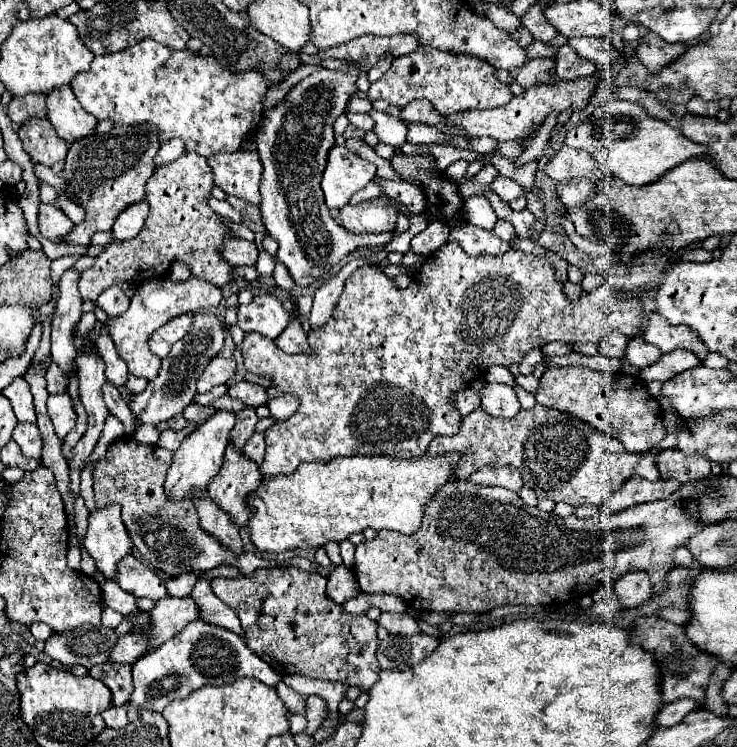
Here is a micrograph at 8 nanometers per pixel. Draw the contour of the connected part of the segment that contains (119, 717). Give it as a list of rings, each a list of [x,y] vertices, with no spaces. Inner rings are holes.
[[[112,705],[112,707],[108,707],[108,709],[102,713],[102,717],[104,717],[104,721],[106,721],[108,727],[120,729],[120,727],[124,727],[124,725],[128,723],[128,719],[126,719],[126,705],[122,705],[122,707]]]

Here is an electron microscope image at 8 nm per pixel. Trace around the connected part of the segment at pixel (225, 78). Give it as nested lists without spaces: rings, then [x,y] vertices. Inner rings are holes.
[[[152,39],[140,41],[118,53],[94,57],[90,71],[76,75],[70,87],[84,111],[94,115],[98,121],[108,119],[118,127],[148,123],[156,129],[160,143],[178,137],[184,139],[186,151],[194,151],[202,157],[210,157],[222,151],[236,151],[244,141],[244,135],[254,133],[258,127],[264,113],[262,101],[270,89],[260,71],[232,73],[228,67],[222,67],[214,55],[204,57],[192,49],[172,51]]]

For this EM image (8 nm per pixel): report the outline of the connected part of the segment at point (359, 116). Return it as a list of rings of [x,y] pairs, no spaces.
[[[346,113],[346,115],[354,127],[358,127],[362,131],[374,131],[374,121],[368,113]]]

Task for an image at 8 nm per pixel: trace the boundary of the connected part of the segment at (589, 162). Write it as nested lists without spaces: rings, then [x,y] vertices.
[[[564,145],[544,167],[544,173],[556,181],[570,181],[574,177],[586,177],[600,181],[608,177],[598,169],[598,163],[588,155],[588,151],[578,151]]]

